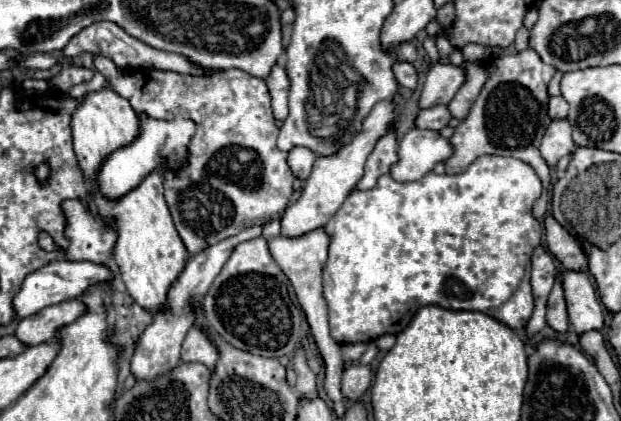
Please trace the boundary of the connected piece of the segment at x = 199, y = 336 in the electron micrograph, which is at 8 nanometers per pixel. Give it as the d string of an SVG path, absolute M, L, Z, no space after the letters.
M193 325L183 341L181 361L183 363L203 363L205 367L211 369L217 363L217 359L219 359L219 353L215 345L211 345L207 329Z

